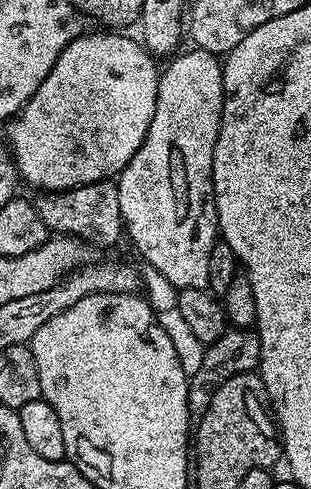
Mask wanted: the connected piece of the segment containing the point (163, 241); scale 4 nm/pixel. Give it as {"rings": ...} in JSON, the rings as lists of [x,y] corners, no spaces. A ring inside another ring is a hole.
{"rings":[[[189,49],[178,61],[174,61],[161,68],[158,77],[158,96],[156,97],[156,113],[152,113],[152,125],[148,125],[148,133],[144,137],[144,141],[140,145],[140,149],[136,149],[136,153],[132,157],[132,161],[128,161],[128,165],[117,176],[116,182],[118,192],[120,193],[120,213],[124,224],[125,234],[130,235],[130,239],[134,242],[136,250],[142,254],[142,259],[154,271],[162,271],[162,275],[168,282],[174,286],[174,289],[200,289],[207,290],[204,281],[208,281],[208,257],[212,257],[212,245],[219,242],[220,232],[218,230],[218,214],[214,208],[214,174],[212,173],[212,161],[214,160],[214,146],[216,145],[216,137],[220,129],[220,121],[222,120],[222,94],[224,93],[224,85],[222,84],[222,65],[223,60],[219,56],[213,55],[210,51],[199,51],[197,49]]]}

